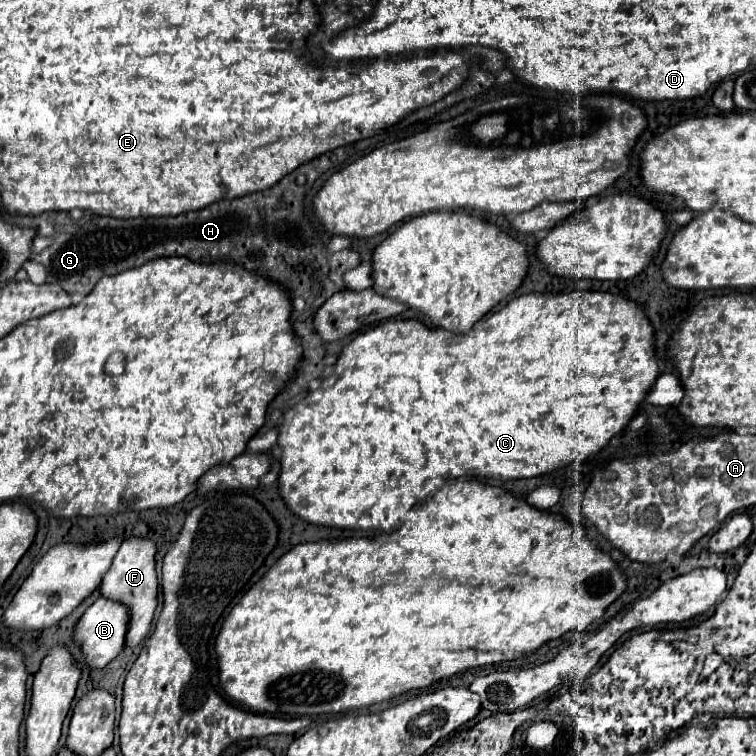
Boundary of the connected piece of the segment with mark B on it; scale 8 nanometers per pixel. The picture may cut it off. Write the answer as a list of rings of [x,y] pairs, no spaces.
[[[103,596],[97,598],[81,616],[77,628],[75,628],[75,640],[81,646],[81,652],[85,656],[85,662],[93,668],[103,668],[111,660],[117,658],[117,654],[125,646],[125,624],[129,624],[129,612],[121,608],[121,604],[113,604],[113,600],[105,600]]]

